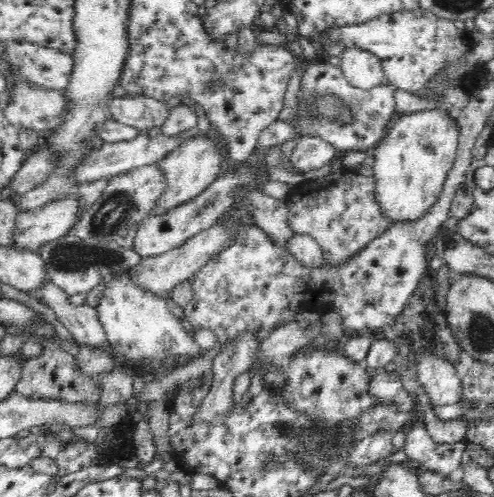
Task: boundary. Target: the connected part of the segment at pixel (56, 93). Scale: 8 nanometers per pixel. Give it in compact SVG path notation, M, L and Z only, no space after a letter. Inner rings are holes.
M25 81L17 86L8 107L3 112L12 127L34 131L54 130L66 110L62 90L37 88Z

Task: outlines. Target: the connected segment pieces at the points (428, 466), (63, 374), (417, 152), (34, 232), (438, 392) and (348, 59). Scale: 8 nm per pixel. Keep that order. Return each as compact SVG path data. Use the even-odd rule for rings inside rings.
M416 407L416 420L407 429L403 450L411 465L421 471L432 471L448 477L461 464L465 446L463 444L440 444L426 432L423 421L423 410Z
M42 313L37 314L37 320L39 320L37 323L22 325L21 327L14 323L5 325L5 334L12 334L12 336L30 334L42 346L42 352L38 356L26 359L23 362L14 391L29 399L58 399L68 402L98 403L100 390L97 388L94 378L84 376L75 369L75 357L62 348L60 334L56 332L56 328L50 322L46 322Z
M436 109L403 114L388 127L371 151L373 165L370 167L375 182L375 202L387 222L416 222L440 200L444 182L456 160L459 133L456 121Z
M74 188L73 194L61 201L54 201L32 211L18 211L14 228L11 234L11 244L16 249L31 249L35 253L48 242L52 242L69 234L73 226L73 220L77 213L77 192Z
M436 354L416 356L417 380L433 405L456 404L462 400L462 380L456 366Z
M358 46L342 47L341 69L348 82L356 88L370 90L386 82L381 59Z

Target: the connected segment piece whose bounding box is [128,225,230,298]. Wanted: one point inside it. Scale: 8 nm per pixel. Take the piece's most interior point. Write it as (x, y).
(160, 274)

